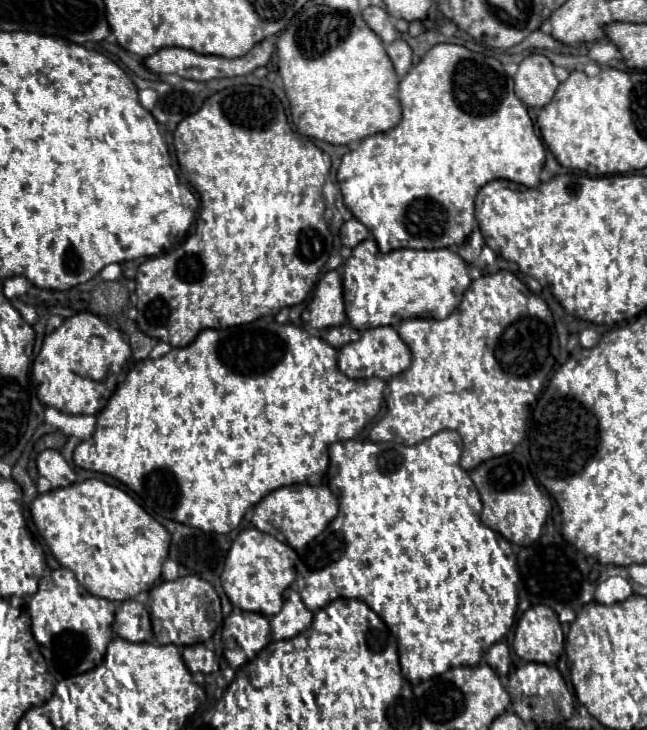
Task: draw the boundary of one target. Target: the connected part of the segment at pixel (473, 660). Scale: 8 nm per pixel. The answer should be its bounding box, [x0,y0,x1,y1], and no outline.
[294,429,520,684]

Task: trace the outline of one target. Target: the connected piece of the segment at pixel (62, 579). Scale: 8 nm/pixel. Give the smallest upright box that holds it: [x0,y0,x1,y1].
[27,567,114,679]

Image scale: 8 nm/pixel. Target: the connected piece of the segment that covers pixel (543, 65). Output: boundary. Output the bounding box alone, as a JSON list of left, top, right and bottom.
[514,55,560,107]

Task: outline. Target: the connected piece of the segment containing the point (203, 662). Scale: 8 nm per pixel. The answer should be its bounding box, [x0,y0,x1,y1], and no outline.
[182,643,214,673]

